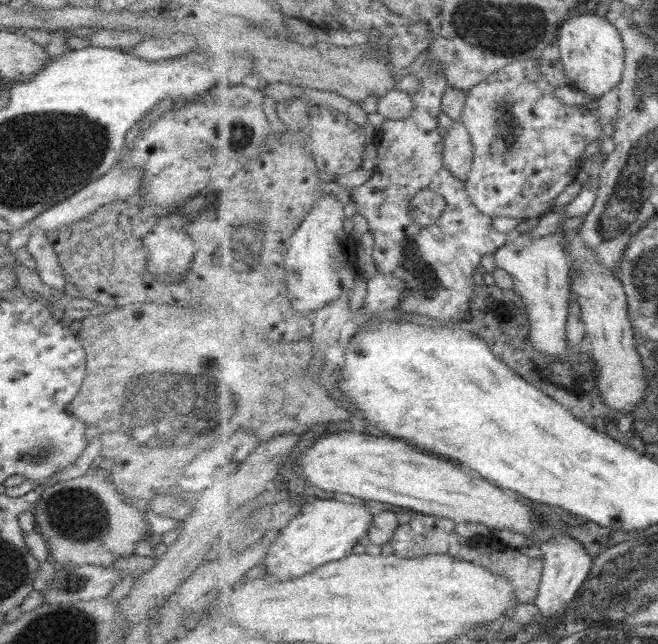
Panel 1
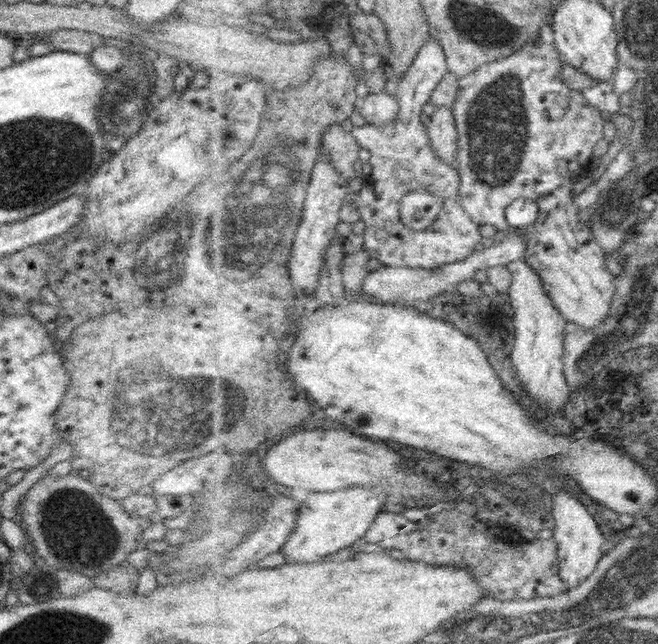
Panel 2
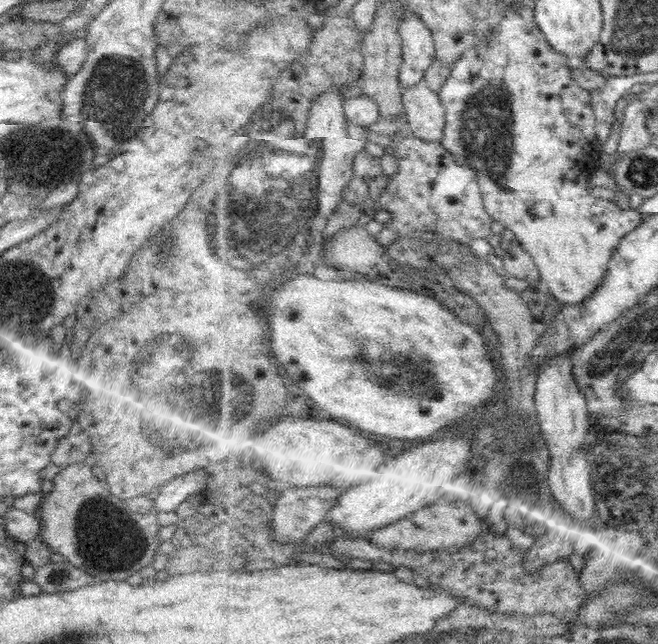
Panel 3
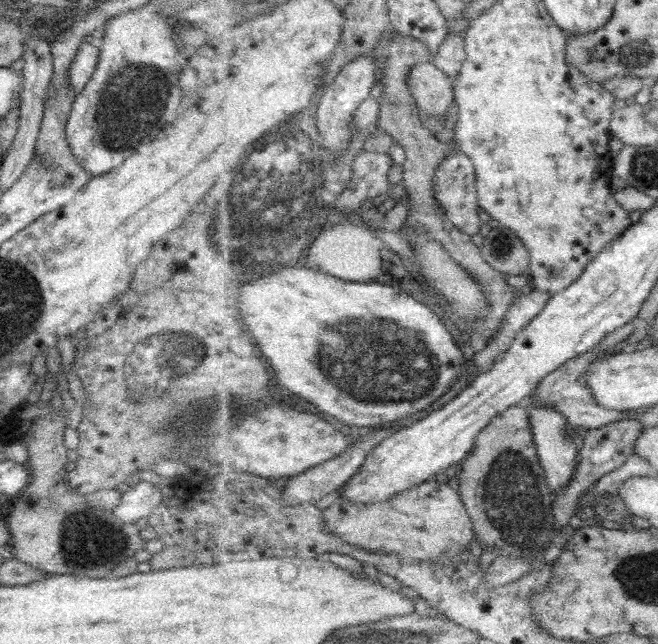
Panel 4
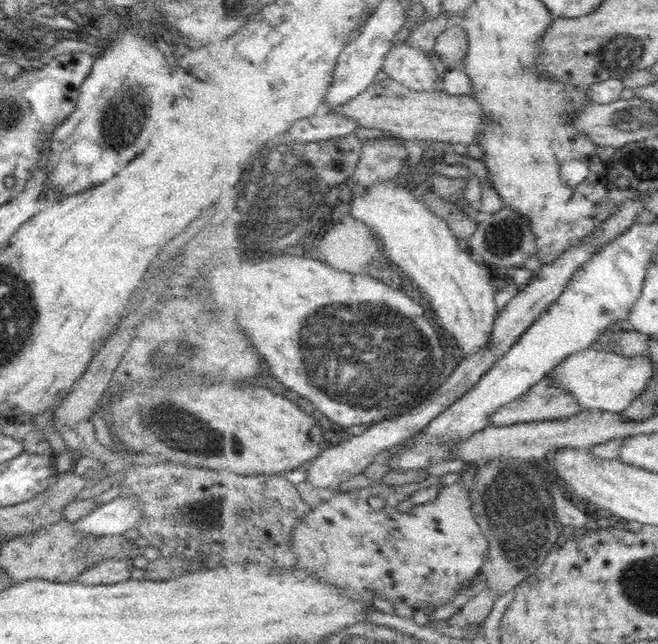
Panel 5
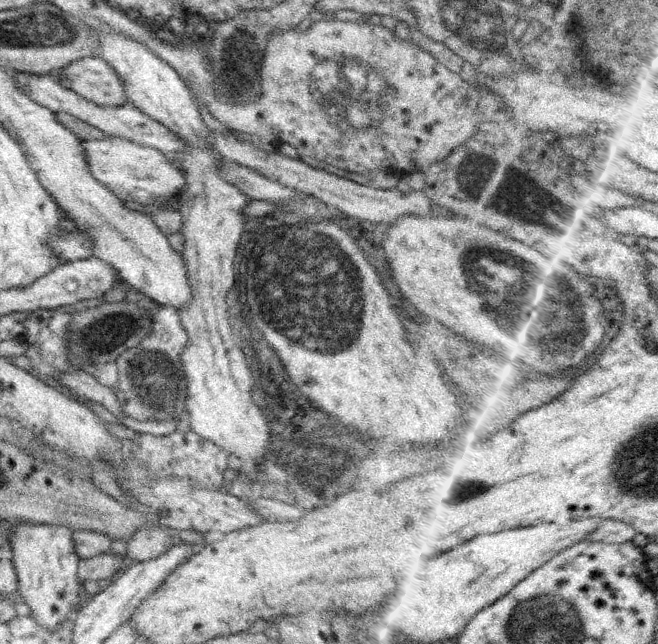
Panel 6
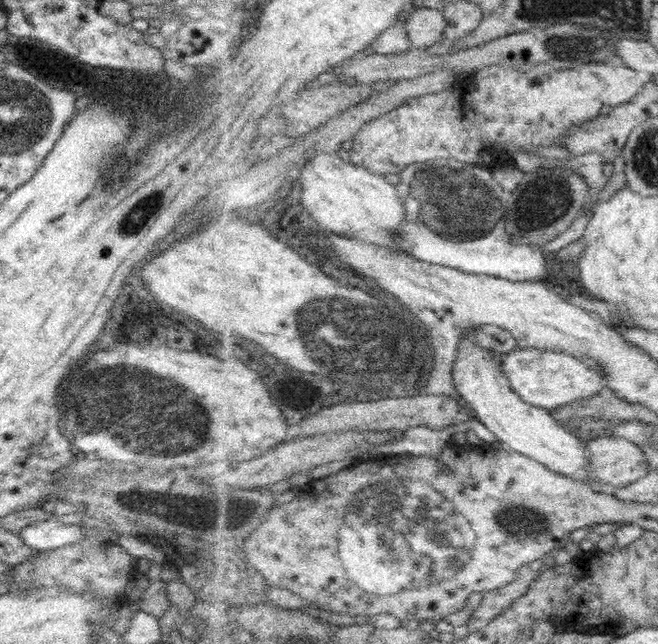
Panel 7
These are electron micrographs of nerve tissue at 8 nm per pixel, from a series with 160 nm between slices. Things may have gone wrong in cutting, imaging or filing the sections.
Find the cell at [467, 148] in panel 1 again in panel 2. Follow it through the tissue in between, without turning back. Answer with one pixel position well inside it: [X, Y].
[444, 133]

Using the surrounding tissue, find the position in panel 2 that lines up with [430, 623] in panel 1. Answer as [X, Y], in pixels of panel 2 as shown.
[437, 619]

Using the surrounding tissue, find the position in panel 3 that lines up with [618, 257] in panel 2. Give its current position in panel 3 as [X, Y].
[634, 253]

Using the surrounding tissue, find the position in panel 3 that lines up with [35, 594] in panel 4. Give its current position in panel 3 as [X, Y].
[57, 595]

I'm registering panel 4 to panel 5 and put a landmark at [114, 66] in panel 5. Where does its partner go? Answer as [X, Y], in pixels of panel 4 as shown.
[117, 67]

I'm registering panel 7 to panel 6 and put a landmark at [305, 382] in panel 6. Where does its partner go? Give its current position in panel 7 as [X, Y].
[318, 269]

